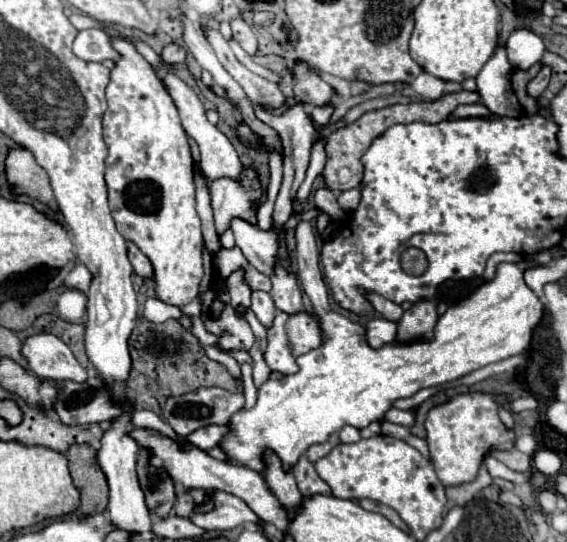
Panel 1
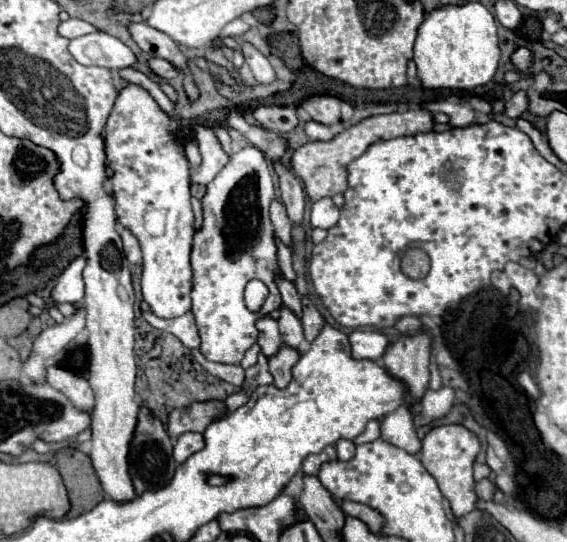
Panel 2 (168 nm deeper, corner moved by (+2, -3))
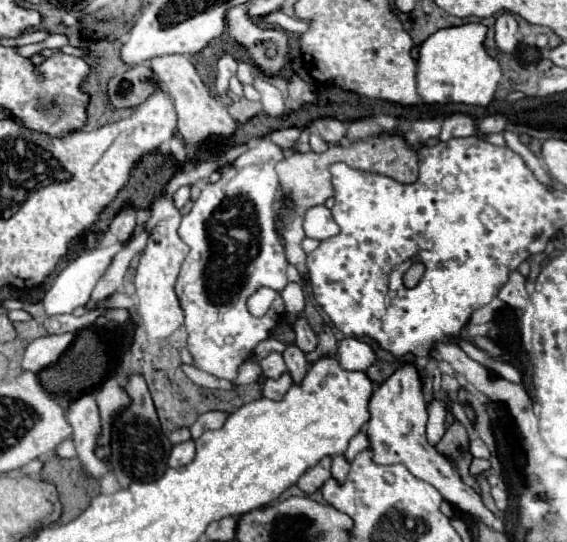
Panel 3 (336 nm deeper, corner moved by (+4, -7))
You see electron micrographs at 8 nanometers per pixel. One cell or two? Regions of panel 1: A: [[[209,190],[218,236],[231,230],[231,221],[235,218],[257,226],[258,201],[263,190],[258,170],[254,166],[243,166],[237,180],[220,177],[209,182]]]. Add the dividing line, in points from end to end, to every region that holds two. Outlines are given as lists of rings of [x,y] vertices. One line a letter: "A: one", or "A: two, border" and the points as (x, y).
A: one

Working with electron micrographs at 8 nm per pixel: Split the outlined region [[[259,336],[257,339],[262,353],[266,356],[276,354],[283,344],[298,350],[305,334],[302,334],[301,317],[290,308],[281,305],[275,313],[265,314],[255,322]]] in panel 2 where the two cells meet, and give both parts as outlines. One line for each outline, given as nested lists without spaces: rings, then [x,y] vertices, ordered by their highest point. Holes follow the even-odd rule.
[[[285,305],[277,308],[274,315],[279,325],[280,337],[283,340],[283,344],[298,350],[302,346],[302,340],[304,340],[305,336],[305,334],[302,334],[301,317],[296,316],[296,313],[292,312]]]
[[[273,313],[265,314],[255,322],[259,336],[257,339],[262,353],[266,356],[276,354],[280,347],[283,346],[283,340],[280,337],[279,325]]]

